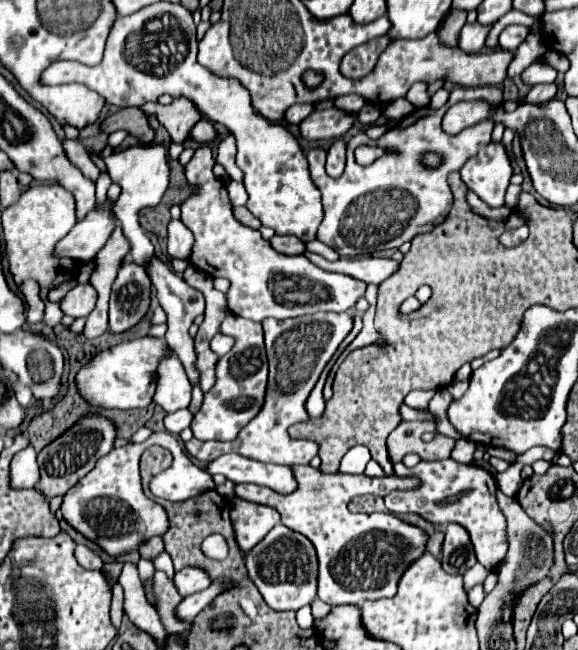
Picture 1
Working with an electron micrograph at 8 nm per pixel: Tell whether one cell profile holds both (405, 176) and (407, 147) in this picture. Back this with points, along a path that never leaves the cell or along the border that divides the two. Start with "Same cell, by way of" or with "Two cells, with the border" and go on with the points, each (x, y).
Same cell, by way of (408, 162)

